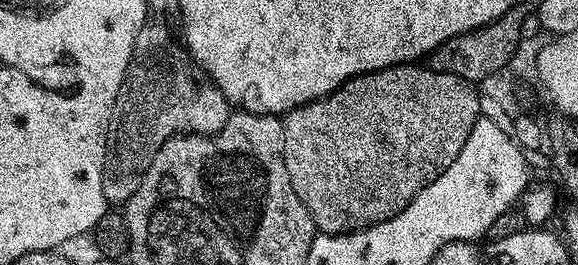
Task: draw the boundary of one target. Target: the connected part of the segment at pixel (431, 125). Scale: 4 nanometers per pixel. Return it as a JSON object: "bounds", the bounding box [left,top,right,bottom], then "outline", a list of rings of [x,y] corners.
{"bounds":[282,61,481,235],"outline":[[[412,61],[353,77],[339,86],[337,90],[330,91],[325,97],[314,99],[312,103],[306,103],[300,107],[294,107],[292,111],[282,116],[285,169],[289,169],[289,181],[293,181],[293,189],[297,197],[301,197],[316,228],[325,235],[346,235],[349,231],[363,231],[366,227],[389,221],[389,217],[397,217],[397,213],[401,213],[401,209],[405,209],[405,205],[409,205],[413,197],[417,197],[417,193],[425,189],[425,185],[429,185],[438,175],[445,173],[445,169],[449,169],[449,165],[457,161],[457,153],[465,149],[465,141],[469,141],[469,133],[473,133],[473,125],[481,118],[481,97],[475,90],[476,88],[467,80],[453,73],[441,73],[429,65],[420,65]]]}

